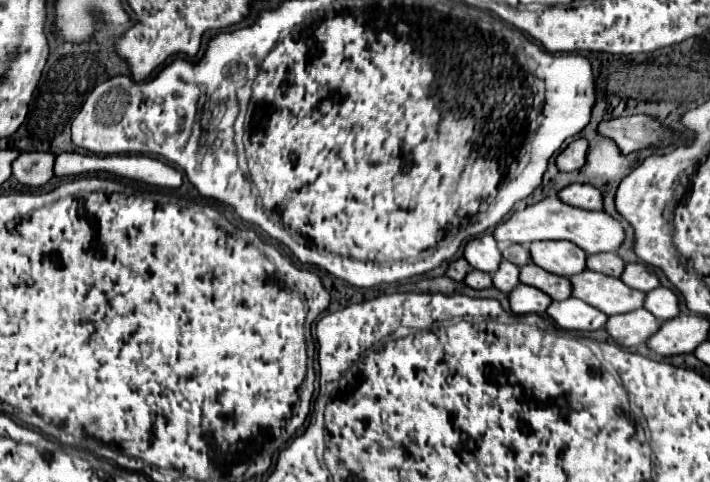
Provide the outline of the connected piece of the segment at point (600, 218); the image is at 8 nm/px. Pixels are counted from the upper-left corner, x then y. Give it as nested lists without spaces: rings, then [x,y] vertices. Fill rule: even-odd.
[[[546,197],[534,205],[528,205],[522,211],[514,211],[512,217],[506,219],[504,223],[500,223],[492,235],[498,239],[498,243],[510,241],[510,243],[520,243],[520,245],[534,243],[534,241],[526,241],[526,237],[542,237],[542,239],[546,239],[546,237],[584,237],[584,239],[568,239],[568,241],[576,243],[588,255],[616,251],[624,239],[622,225],[616,219],[612,219],[608,213],[570,207],[556,197]]]

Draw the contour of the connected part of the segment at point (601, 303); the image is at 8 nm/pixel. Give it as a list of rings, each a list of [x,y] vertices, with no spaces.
[[[584,269],[580,275],[568,277],[572,283],[572,295],[584,303],[600,309],[606,315],[620,315],[640,309],[644,293],[626,287],[620,279],[604,273],[592,273]]]

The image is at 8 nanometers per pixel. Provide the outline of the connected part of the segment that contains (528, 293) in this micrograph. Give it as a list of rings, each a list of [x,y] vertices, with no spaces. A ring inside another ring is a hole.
[[[516,285],[516,291],[508,293],[508,301],[510,301],[510,309],[516,315],[528,315],[528,313],[538,313],[544,315],[546,307],[552,303],[552,299],[538,291],[536,287],[526,287],[526,285]]]

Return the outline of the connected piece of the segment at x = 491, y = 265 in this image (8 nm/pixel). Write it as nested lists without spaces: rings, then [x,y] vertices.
[[[484,233],[466,243],[464,259],[468,259],[468,265],[472,269],[494,273],[502,261],[502,255],[498,251],[496,239],[490,233]]]

